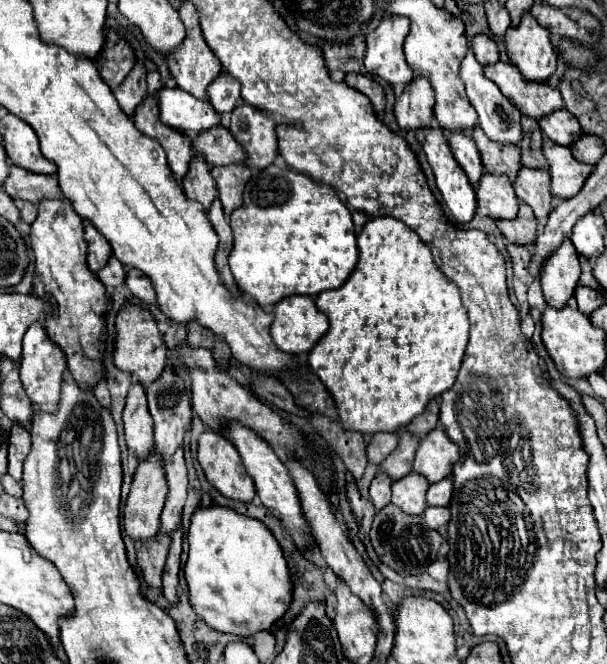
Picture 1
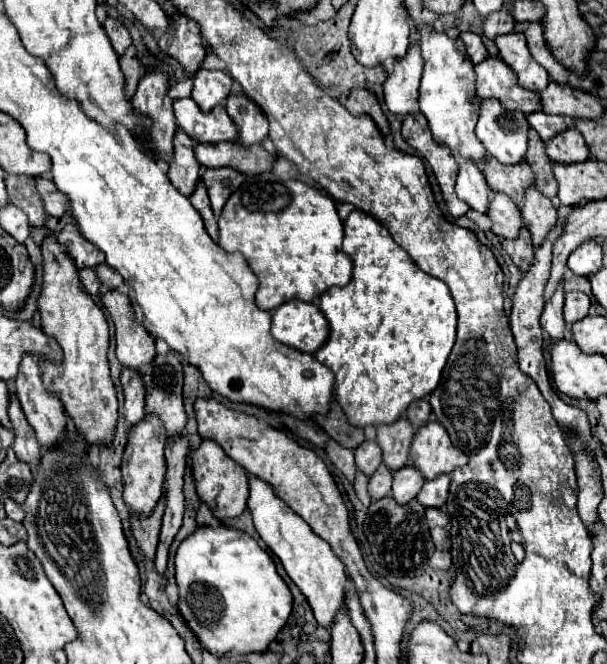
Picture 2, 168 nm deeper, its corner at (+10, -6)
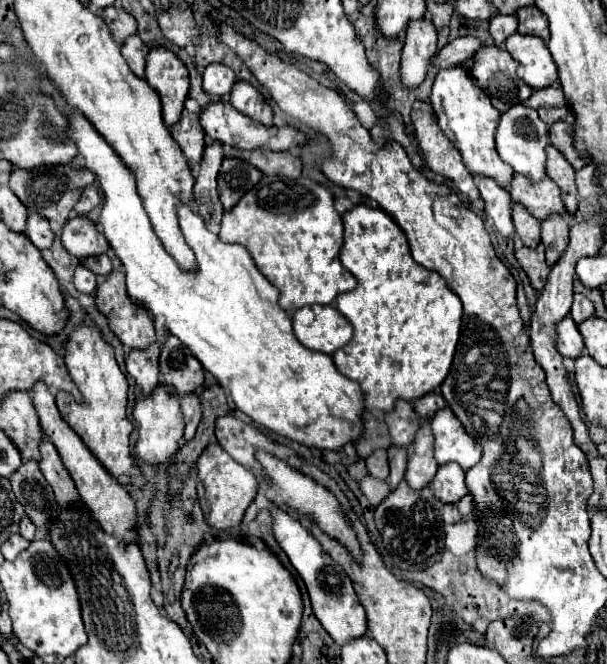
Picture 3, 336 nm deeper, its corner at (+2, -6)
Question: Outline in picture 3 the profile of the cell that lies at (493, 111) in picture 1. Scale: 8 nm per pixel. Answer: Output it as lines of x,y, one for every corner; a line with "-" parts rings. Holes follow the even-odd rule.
518,104
500,116
500,122
496,128
496,150
498,150
500,158
514,168
514,172
518,172
534,182
546,178
546,168
544,168
546,152
544,152
544,148
548,142
550,142
548,126
538,118
536,110
526,108
524,104

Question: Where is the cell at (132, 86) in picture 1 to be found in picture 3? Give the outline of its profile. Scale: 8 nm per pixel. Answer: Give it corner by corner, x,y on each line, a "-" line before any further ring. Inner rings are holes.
132,36
124,46
122,46
122,56
126,58
130,70
144,78
144,66
146,66
146,56
148,56
148,46
140,40
140,36

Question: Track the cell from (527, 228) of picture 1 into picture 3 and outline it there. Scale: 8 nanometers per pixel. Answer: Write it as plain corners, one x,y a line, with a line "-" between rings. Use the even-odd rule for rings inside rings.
542,244
536,248
520,246
520,248
516,248
514,254
516,254
516,260
520,262
520,266
524,268
524,272
528,274
532,288
536,292
540,292
546,282
546,276
550,272
550,266
544,260
544,246

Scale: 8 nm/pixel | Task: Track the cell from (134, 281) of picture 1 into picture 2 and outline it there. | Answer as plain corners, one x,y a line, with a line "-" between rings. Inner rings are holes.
98,264
98,266
94,268
94,272
96,272
100,284
106,286
106,288
110,288
110,290
120,288
120,286
124,284
124,282
122,282
122,276
120,276
114,268
110,268
110,266
106,266
106,264

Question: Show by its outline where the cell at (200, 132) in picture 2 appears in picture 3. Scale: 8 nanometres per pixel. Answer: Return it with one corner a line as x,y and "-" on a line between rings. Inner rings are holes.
220,100
214,104
208,104
206,108
200,110
198,120
206,132
208,138
216,140
216,142
224,142
224,146
232,146
232,148
240,148
240,150
254,150
254,148
268,148
268,150
288,150
292,146
300,146
304,142
304,136
300,132
296,132
290,126
284,128
268,128
248,116
244,116
242,112
234,110
234,106
228,100

